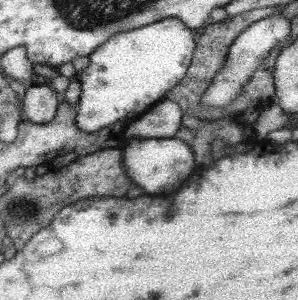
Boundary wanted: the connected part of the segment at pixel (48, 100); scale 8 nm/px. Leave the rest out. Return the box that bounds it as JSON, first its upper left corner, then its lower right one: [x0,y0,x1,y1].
[21,83,60,124]

